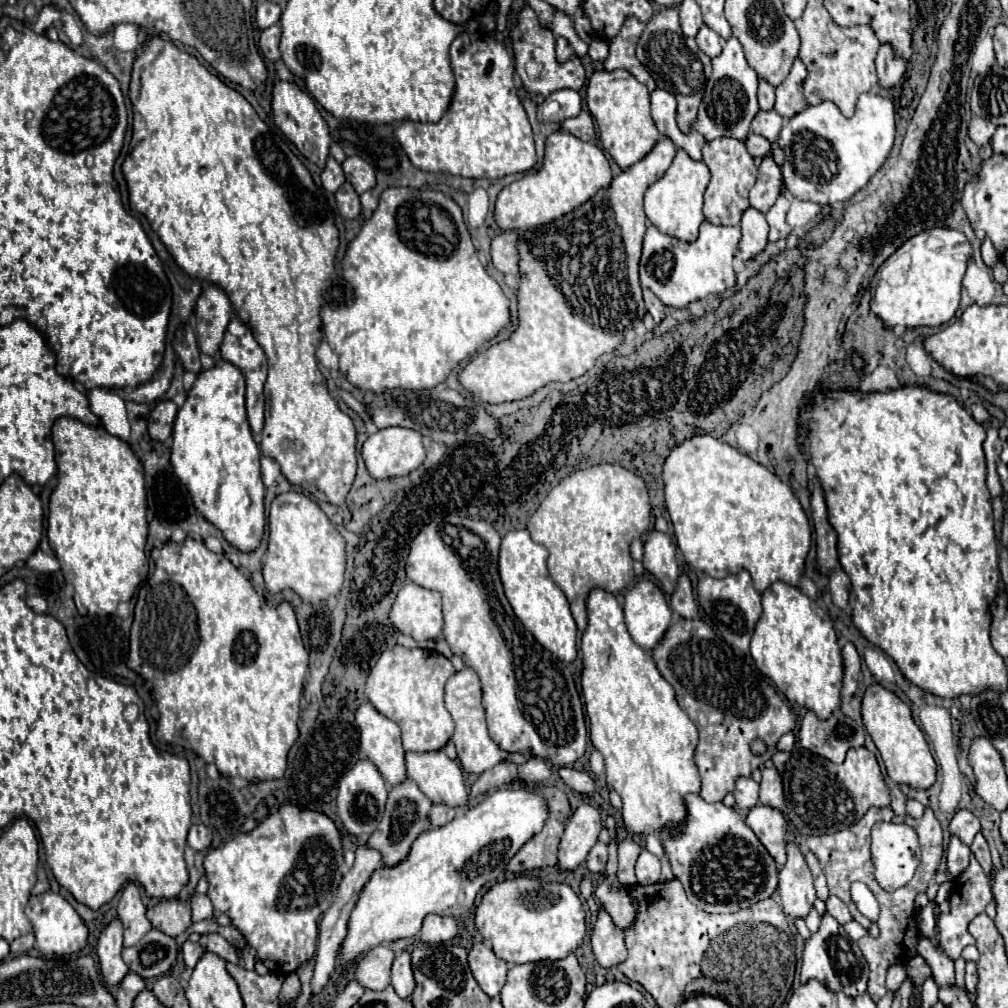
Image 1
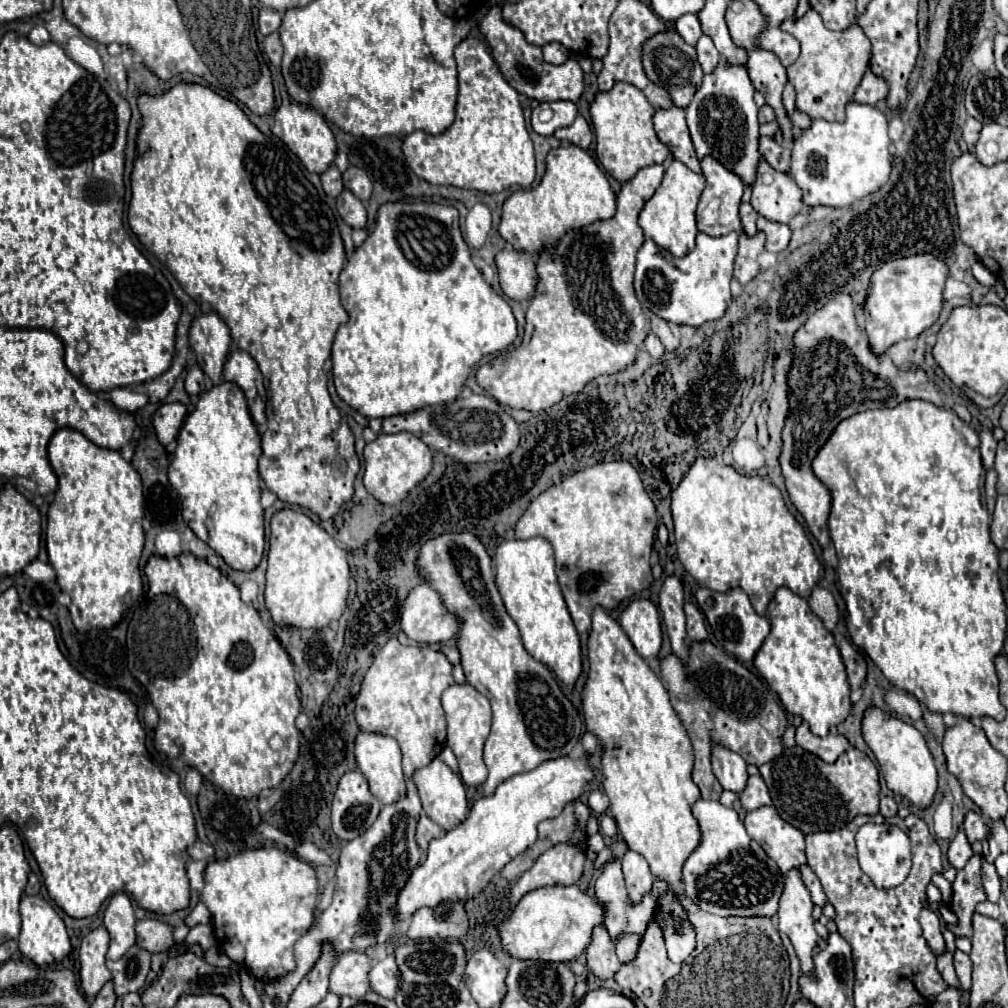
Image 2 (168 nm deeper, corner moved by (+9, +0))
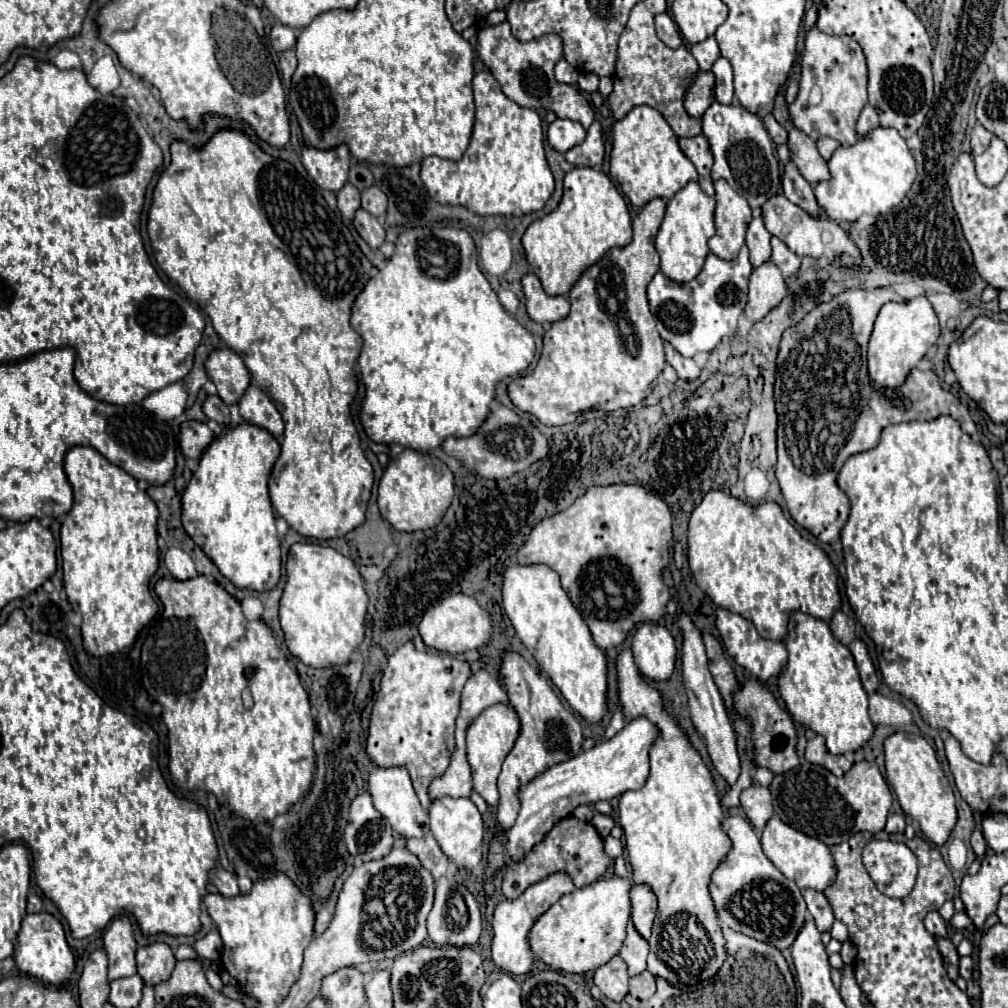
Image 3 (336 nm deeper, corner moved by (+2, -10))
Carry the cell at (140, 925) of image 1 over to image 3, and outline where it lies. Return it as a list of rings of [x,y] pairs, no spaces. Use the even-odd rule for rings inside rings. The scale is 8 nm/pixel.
[[[126,916],[116,918],[104,934],[104,952],[108,954],[108,980],[118,980],[136,974],[136,940],[132,936],[132,924]]]

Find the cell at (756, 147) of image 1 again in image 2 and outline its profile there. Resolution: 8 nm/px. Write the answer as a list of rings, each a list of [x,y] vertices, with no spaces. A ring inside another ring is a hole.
[[[763,158],[759,160],[751,206],[775,222],[789,222],[791,216],[809,210],[809,206],[801,202],[801,190],[791,180],[791,176],[779,174],[779,170],[771,170]]]

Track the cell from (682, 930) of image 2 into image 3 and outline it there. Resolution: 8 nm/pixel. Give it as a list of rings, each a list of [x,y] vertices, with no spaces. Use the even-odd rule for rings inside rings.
[[[624,650],[618,658],[618,680],[620,704],[624,706],[626,720],[648,716],[660,728],[660,738],[650,750],[650,776],[644,788],[640,788],[638,792],[624,792],[620,796],[620,826],[626,836],[626,848],[634,870],[634,882],[646,884],[658,898],[658,916],[654,920],[652,936],[648,940],[648,972],[658,978],[664,978],[668,984],[686,988],[714,978],[718,974],[718,968],[722,968],[722,964],[726,962],[726,940],[718,916],[714,912],[714,900],[710,900],[708,890],[714,868],[718,868],[718,864],[722,864],[722,860],[726,860],[730,852],[730,838],[722,828],[722,798],[700,754],[692,748],[678,724],[666,714],[660,694],[638,674],[632,650]]]

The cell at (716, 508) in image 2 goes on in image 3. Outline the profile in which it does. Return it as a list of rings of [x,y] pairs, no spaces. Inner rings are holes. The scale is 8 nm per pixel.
[[[720,490],[708,492],[690,518],[688,560],[698,588],[706,592],[716,606],[750,620],[758,634],[766,640],[786,640],[788,620],[794,612],[806,612],[814,618],[830,622],[834,612],[838,612],[842,606],[836,584],[836,570],[828,554],[820,546],[806,540],[784,518],[782,508],[776,502],[748,506]]]

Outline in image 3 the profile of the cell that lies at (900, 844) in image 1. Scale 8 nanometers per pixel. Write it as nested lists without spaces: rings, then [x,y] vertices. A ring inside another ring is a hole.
[[[872,840],[864,848],[864,866],[884,896],[904,898],[914,888],[918,864],[906,844]]]

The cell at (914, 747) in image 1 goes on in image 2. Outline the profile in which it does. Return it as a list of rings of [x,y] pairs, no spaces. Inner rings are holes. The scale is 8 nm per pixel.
[[[877,706],[865,708],[861,730],[863,730],[865,742],[869,744],[869,748],[873,750],[879,762],[879,770],[883,772],[887,786],[895,794],[909,798],[919,808],[929,806],[937,790],[937,768],[933,764],[933,756],[921,732],[915,726],[899,720],[897,716],[891,716],[889,712]]]

